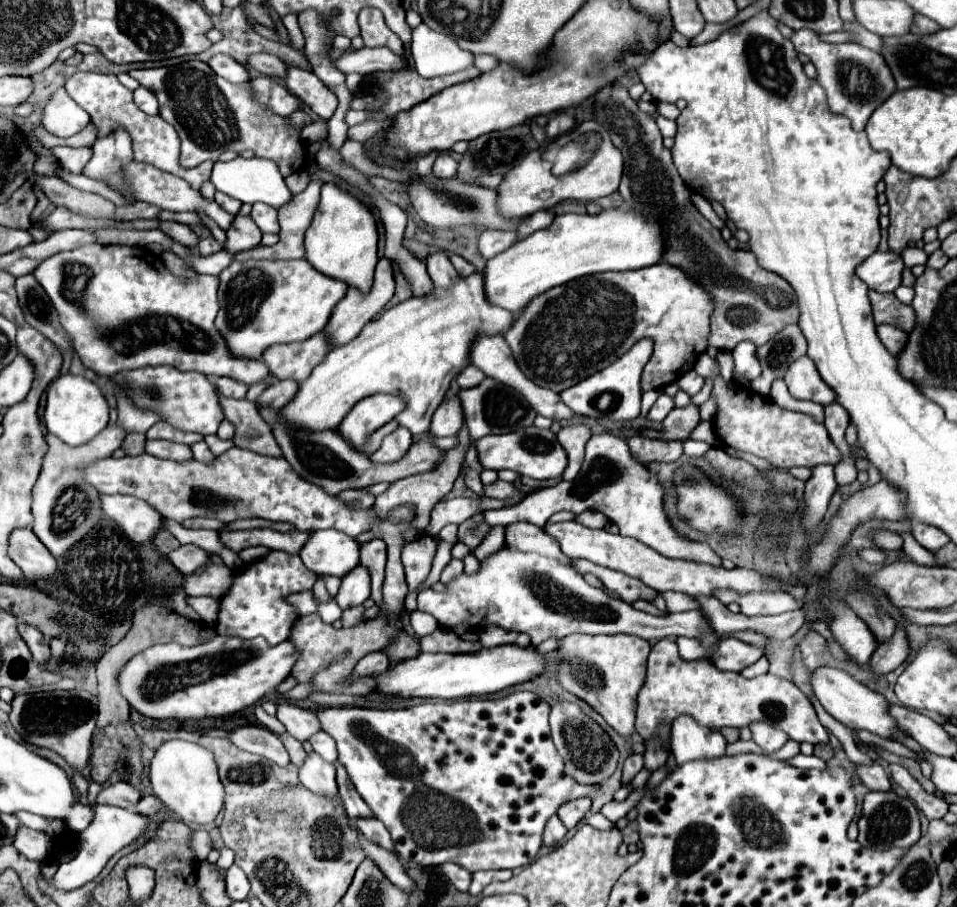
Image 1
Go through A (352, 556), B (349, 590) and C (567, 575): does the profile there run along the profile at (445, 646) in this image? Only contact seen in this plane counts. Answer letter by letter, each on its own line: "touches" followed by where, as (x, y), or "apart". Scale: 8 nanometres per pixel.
A: apart
B: apart
C: touches (446, 628)

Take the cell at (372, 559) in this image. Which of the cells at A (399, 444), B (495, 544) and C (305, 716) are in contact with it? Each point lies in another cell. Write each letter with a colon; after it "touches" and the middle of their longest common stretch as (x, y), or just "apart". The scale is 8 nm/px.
A: apart
B: apart
C: apart

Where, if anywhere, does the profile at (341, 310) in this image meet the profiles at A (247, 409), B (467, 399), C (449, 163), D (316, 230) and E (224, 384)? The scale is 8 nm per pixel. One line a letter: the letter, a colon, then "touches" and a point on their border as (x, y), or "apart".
A: apart
B: apart
C: apart
D: touches (371, 282)
E: apart

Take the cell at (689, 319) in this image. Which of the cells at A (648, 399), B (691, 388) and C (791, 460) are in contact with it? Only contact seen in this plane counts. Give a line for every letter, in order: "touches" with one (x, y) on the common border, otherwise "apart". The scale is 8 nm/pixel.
A: touches (652, 389)
B: touches (684, 373)
C: touches (697, 358)

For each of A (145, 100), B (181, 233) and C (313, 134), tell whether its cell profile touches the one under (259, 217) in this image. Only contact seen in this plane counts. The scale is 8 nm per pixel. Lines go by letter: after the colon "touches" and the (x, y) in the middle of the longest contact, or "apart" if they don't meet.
A: apart
B: apart
C: apart

